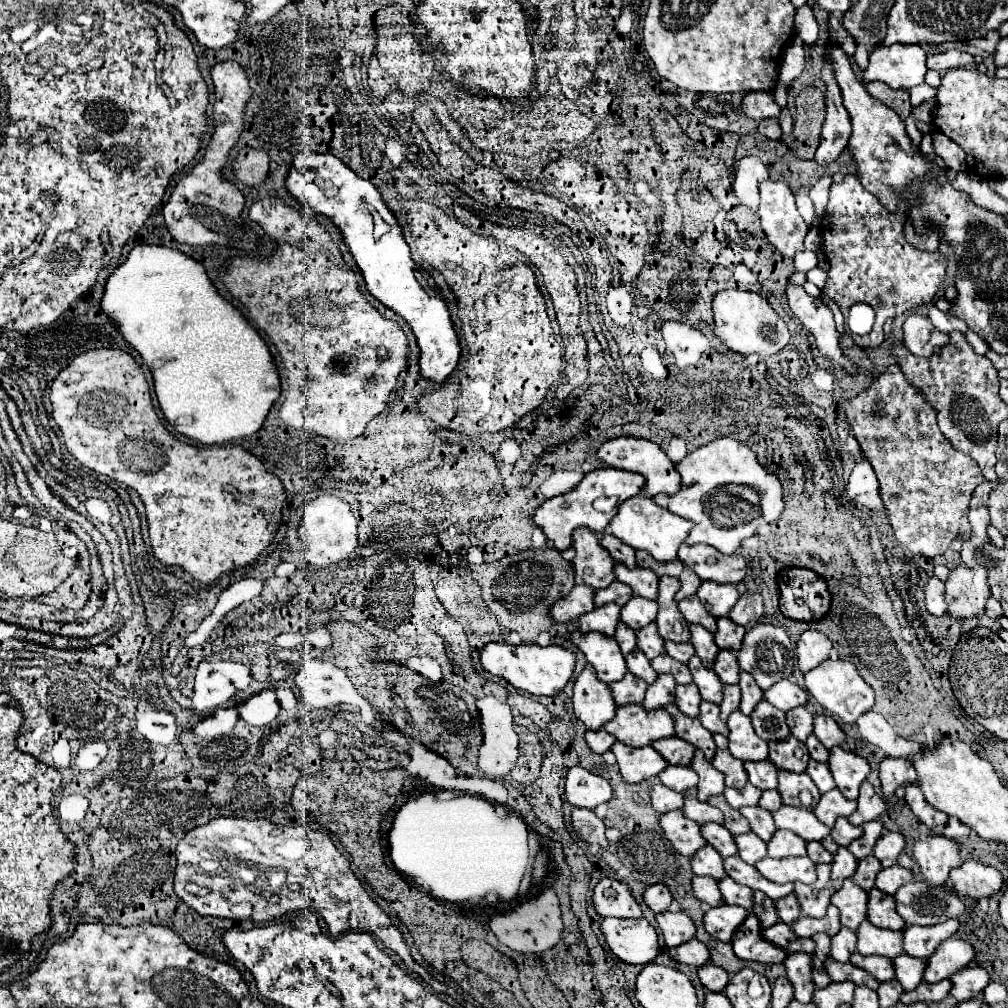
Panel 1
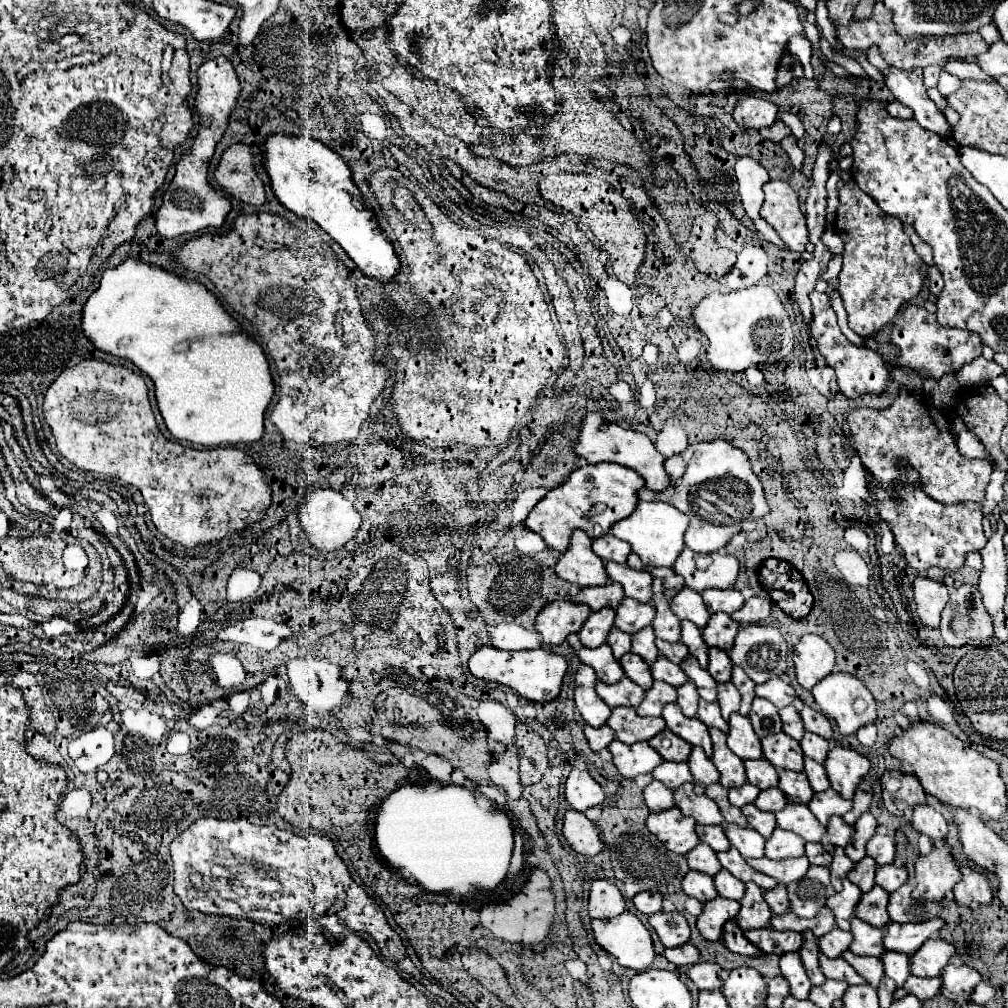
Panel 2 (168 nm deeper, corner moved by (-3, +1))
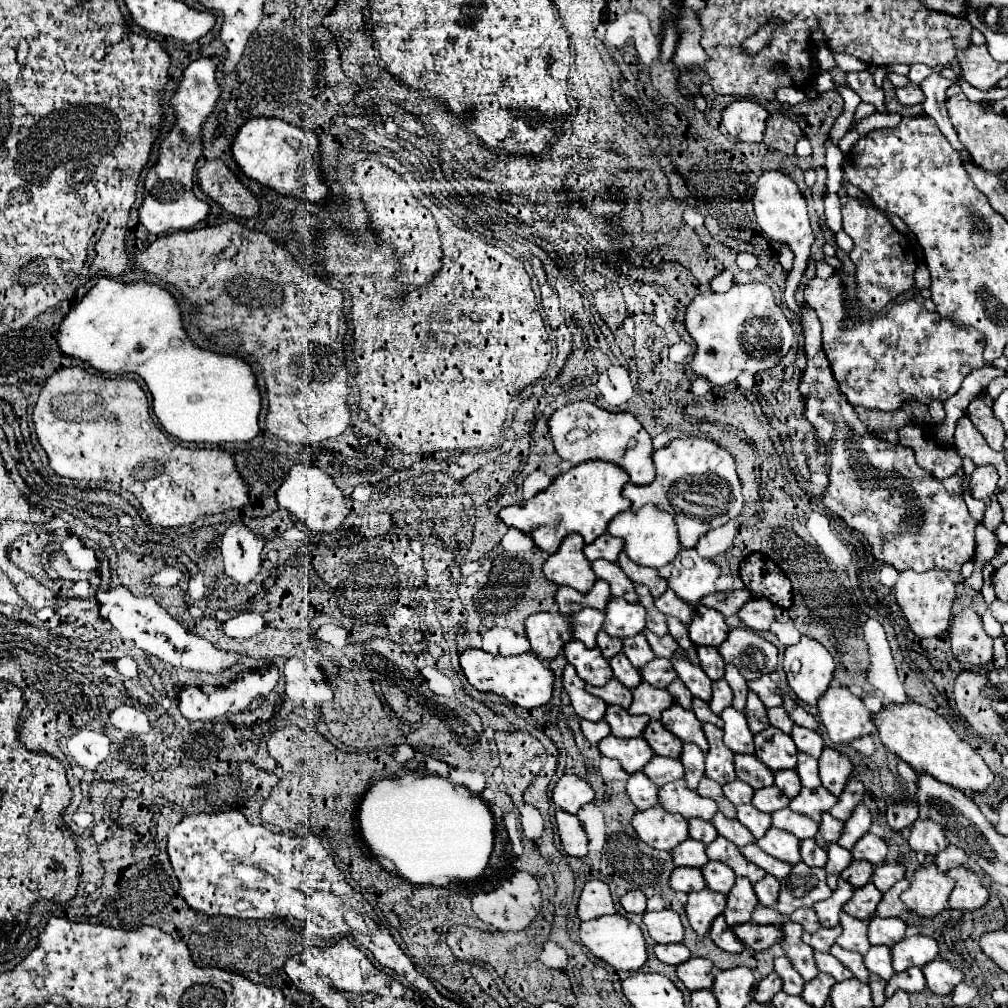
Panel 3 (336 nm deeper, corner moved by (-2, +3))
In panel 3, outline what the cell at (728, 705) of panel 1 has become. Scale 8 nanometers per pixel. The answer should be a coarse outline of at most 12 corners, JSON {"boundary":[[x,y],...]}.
{"boundary":[[724,678],[712,682],[710,710],[720,714],[732,704]]}

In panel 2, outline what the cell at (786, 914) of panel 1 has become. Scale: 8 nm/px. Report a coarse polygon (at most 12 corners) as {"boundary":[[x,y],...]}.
{"boundary":[[779,884],[765,892],[773,914],[781,916],[791,910],[787,888]]}

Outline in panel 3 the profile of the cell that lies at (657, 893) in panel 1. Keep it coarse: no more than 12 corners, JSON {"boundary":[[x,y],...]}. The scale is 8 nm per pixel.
{"boundary":[[628,892],[620,898],[628,914],[646,910],[646,896],[642,892]]}

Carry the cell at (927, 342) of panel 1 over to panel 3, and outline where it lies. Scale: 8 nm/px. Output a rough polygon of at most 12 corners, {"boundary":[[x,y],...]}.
{"boundary":[[838,274],[804,290],[850,404],[946,402],[986,336],[916,300],[854,322]]}

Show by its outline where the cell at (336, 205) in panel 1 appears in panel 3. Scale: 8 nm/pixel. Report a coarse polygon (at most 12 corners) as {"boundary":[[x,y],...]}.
{"boundary":[[278,118],[246,120],[232,156],[246,176],[314,204],[326,184],[288,138],[318,158],[316,134]]}

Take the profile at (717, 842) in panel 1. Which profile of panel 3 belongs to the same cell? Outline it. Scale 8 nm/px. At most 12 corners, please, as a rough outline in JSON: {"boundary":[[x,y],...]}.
{"boundary":[[690,818],[690,838],[710,844],[718,832],[702,818]]}

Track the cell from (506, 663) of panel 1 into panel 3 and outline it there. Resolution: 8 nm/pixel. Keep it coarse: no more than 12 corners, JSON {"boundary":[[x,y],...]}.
{"boundary":[[464,650],[460,666],[480,692],[526,710],[552,698],[554,674],[532,652]]}

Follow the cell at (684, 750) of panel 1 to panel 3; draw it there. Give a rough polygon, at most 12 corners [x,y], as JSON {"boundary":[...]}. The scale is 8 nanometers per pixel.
{"boundary":[[658,720],[648,722],[642,738],[658,756],[680,758],[682,740]]}

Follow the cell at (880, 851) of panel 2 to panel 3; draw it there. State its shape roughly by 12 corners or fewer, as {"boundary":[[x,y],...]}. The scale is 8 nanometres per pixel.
{"boundary":[[868,832],[852,848],[854,860],[882,864],[886,842]]}

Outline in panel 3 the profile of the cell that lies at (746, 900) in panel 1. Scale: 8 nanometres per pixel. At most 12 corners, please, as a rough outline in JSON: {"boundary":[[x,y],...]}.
{"boundary":[[708,862],[702,868],[706,886],[730,892],[736,874],[730,866]]}

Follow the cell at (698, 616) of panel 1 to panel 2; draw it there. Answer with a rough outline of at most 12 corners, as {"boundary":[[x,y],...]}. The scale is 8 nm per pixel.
{"boundary":[[683,588],[671,610],[701,630],[709,622],[707,606],[699,592]]}

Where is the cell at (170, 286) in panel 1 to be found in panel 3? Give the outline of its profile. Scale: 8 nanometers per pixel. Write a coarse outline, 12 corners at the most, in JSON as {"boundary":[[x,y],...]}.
{"boundary":[[100,276],[64,356],[138,374],[182,442],[248,442],[260,392],[200,350],[174,296]]}

